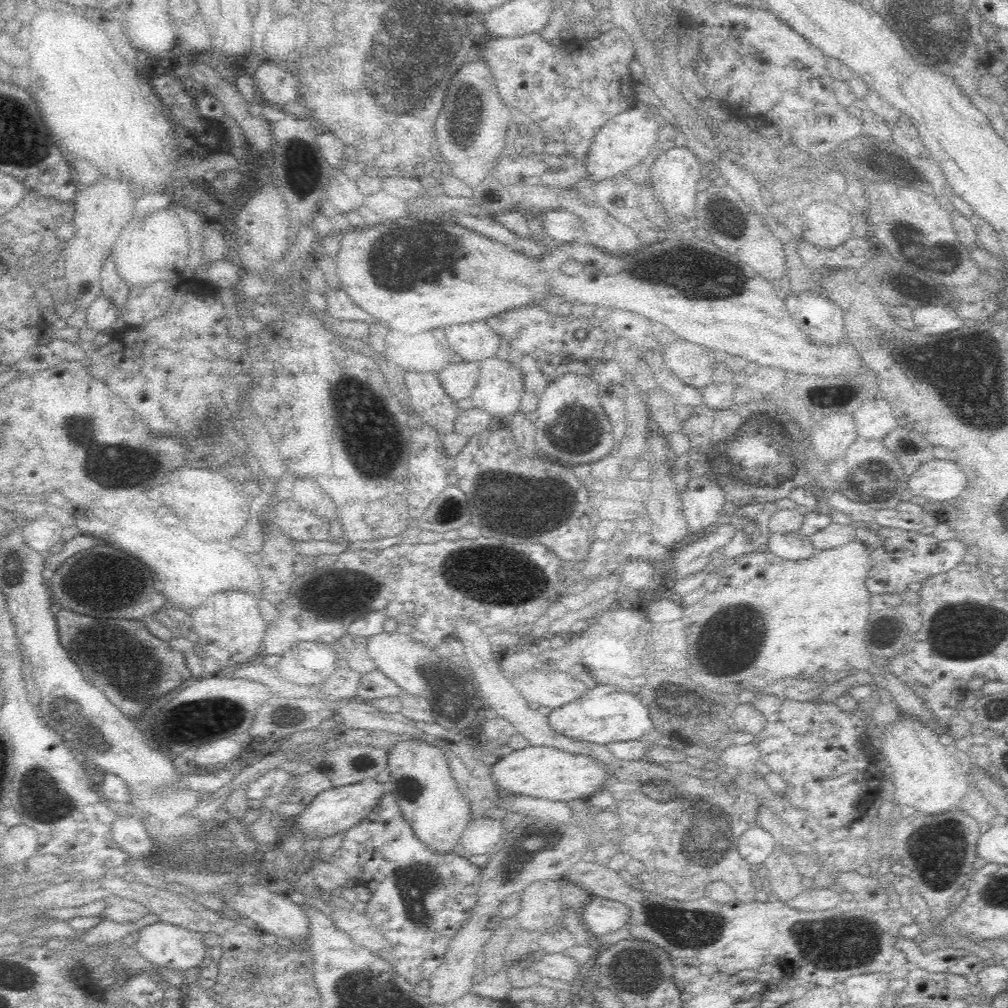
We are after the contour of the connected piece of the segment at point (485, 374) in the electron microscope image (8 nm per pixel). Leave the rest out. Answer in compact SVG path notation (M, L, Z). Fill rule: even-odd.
M488 358L480 366L480 376L468 405L482 408L497 422L505 422L519 410L523 395L523 374L511 362Z

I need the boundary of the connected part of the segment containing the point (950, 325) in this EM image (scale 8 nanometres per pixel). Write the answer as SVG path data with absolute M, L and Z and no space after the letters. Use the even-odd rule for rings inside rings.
M932 303L913 309L915 329L925 336L937 336L958 330L966 320L944 303Z

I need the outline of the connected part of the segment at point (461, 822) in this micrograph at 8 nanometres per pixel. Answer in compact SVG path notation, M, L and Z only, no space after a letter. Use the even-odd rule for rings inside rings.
M422 738L397 743L389 752L384 786L396 797L399 809L414 832L430 852L446 854L459 851L466 826L471 822L469 800L451 775L448 759L440 749Z

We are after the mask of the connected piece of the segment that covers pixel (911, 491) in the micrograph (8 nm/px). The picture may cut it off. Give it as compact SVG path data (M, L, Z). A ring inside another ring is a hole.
M932 458L924 462L912 476L908 477L907 498L916 494L922 496L929 509L958 497L965 488L966 476L962 474L957 460Z

